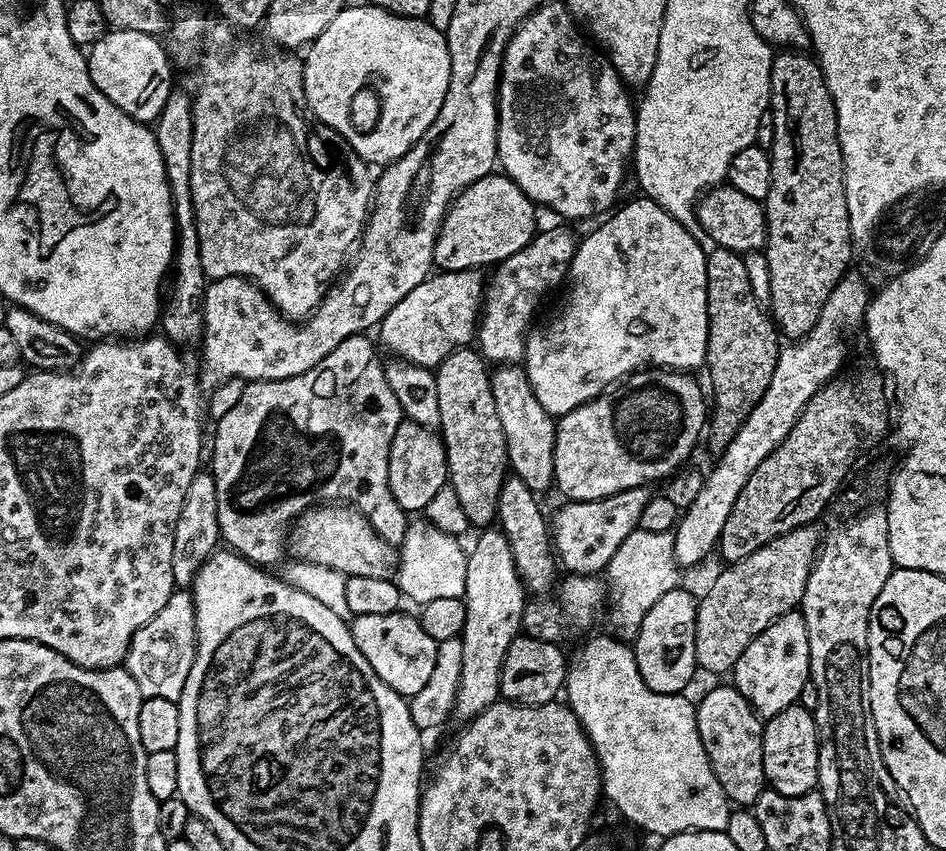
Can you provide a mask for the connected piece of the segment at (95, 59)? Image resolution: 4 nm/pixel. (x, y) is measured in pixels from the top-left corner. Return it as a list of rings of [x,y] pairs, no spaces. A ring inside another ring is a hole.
[[[111,29],[86,52],[88,73],[94,86],[98,86],[118,110],[140,124],[151,125],[156,121],[162,114],[162,106],[166,106],[166,98],[174,90],[173,61],[169,49],[165,45],[163,48],[160,42],[157,37],[135,30]]]

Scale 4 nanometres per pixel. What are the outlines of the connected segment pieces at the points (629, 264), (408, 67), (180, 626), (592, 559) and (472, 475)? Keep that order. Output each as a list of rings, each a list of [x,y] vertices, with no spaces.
[[[647,198],[639,199],[640,200],[632,200],[629,202],[629,204],[622,205],[623,203],[621,203],[619,207],[617,207],[615,211],[613,211],[611,215],[607,217],[607,219],[605,219],[603,222],[600,222],[605,222],[605,224],[598,225],[597,228],[594,229],[593,232],[585,238],[585,240],[583,237],[583,239],[581,239],[579,243],[577,243],[576,253],[574,254],[574,258],[572,259],[571,266],[568,268],[568,279],[566,281],[566,289],[568,288],[568,297],[565,298],[564,305],[562,305],[560,308],[560,313],[558,313],[557,316],[549,322],[549,324],[544,324],[541,326],[541,328],[539,328],[539,326],[533,327],[531,331],[529,331],[528,341],[526,342],[526,346],[524,347],[524,359],[522,361],[522,367],[524,371],[528,373],[528,377],[530,378],[530,386],[532,387],[532,389],[534,390],[534,394],[538,398],[538,402],[542,402],[542,406],[544,407],[544,409],[549,412],[550,415],[554,418],[559,418],[566,415],[570,410],[574,410],[578,406],[582,406],[584,403],[586,403],[587,400],[592,400],[593,398],[595,398],[595,396],[600,395],[601,392],[613,387],[613,385],[615,385],[617,382],[623,381],[625,378],[631,376],[632,373],[647,369],[649,366],[653,368],[670,368],[673,370],[696,370],[692,368],[703,369],[705,367],[708,358],[708,315],[706,314],[706,262],[708,261],[707,255],[702,250],[702,246],[698,246],[698,242],[696,241],[696,239],[694,239],[694,237],[691,236],[689,232],[685,228],[683,228],[683,226],[681,226],[676,221],[676,219],[673,218],[672,215],[670,215],[670,213],[668,213],[666,210],[662,210],[662,206],[658,206],[654,201]]]
[[[371,2],[356,4],[353,8],[352,5],[345,6],[338,14],[338,18],[334,18],[334,22],[330,22],[330,26],[326,26],[326,30],[322,30],[322,34],[318,34],[318,38],[307,45],[307,52],[308,56],[303,57],[304,89],[313,117],[321,120],[326,126],[330,126],[330,130],[334,130],[342,138],[346,138],[349,146],[369,166],[375,166],[375,164],[387,166],[393,164],[398,158],[402,158],[402,154],[406,154],[406,150],[410,150],[414,146],[414,142],[418,142],[418,138],[422,138],[422,134],[426,134],[426,130],[430,130],[434,118],[438,118],[438,110],[442,110],[442,102],[446,98],[450,86],[450,50],[448,49],[447,35],[438,31],[427,18],[390,14],[386,10],[374,7]]]
[[[176,590],[162,610],[135,632],[124,666],[138,683],[144,699],[156,697],[178,702],[195,657],[196,607],[189,591]]]
[[[651,487],[627,488],[597,500],[574,500],[564,505],[550,520],[550,531],[554,541],[554,551],[559,563],[568,567],[567,571],[581,576],[600,574],[608,567],[618,546],[622,545],[631,532],[638,528],[642,510],[654,495]]]
[[[469,346],[450,353],[440,367],[435,369],[435,373],[438,382],[438,418],[440,419],[438,435],[444,442],[444,453],[448,459],[448,484],[458,496],[458,502],[462,504],[469,525],[491,525],[496,520],[498,494],[506,478],[508,451],[506,434],[502,434],[502,422],[498,418],[498,409],[494,407],[489,365],[485,363],[475,347]]]

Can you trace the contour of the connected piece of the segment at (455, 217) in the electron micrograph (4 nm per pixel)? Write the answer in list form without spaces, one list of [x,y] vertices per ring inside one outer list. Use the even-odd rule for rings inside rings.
[[[493,174],[478,178],[478,182],[457,192],[455,200],[448,205],[448,213],[444,216],[438,238],[434,242],[433,265],[441,272],[471,272],[501,264],[510,258],[510,254],[518,254],[518,250],[522,250],[522,246],[526,246],[536,235],[536,212],[538,213],[537,205],[509,176]]]

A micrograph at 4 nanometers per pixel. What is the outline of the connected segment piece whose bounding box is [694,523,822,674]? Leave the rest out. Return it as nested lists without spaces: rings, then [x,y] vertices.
[[[815,523],[804,524],[801,528],[790,530],[778,538],[774,538],[766,546],[754,550],[754,554],[746,554],[738,562],[724,566],[724,569],[712,580],[712,585],[699,597],[696,605],[696,633],[694,634],[694,650],[696,663],[708,672],[731,673],[732,667],[742,658],[746,646],[766,630],[780,616],[797,611],[804,597],[806,582],[810,578],[812,564],[822,543],[822,532],[816,529]]]

